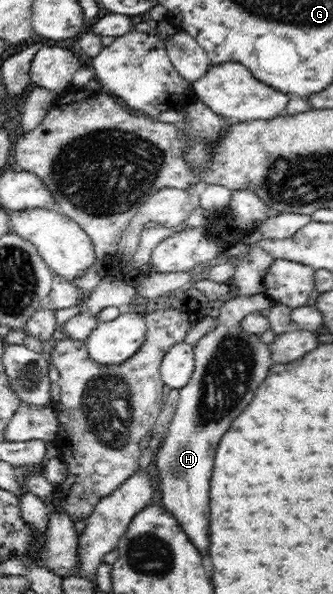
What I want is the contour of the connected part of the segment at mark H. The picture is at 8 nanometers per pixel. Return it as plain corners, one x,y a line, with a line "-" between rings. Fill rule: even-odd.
265,294
254,296
239,295
224,303
216,317
216,327
205,334
194,348
194,369
190,381
179,389
180,399
173,414
169,428
162,439
162,449
156,451
156,467
158,472
158,489
162,493
161,504
180,522
182,529
188,534
192,545
200,549
200,553
208,555
208,493
210,493
210,473
214,465
214,453
218,441
230,427
230,423
246,409
252,401
256,387
264,381
270,367
274,365
269,345
262,341
260,335
244,332
240,322
252,312
271,308
275,303

